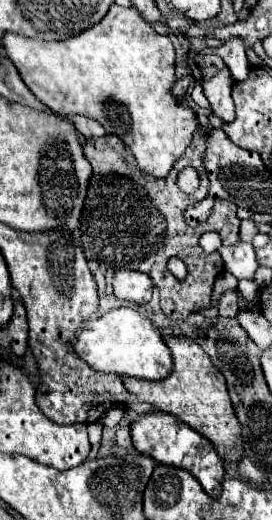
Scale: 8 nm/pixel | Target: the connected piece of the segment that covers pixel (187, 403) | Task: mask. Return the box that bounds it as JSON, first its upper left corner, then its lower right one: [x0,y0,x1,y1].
[121,335,243,463]

